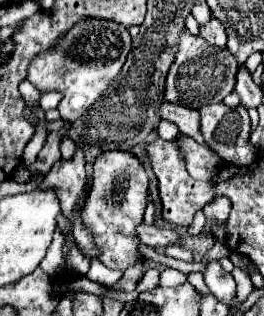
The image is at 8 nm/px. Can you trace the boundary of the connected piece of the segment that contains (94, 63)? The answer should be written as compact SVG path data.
M99 20L79 22L75 30L69 30L67 36L61 38L55 50L43 52L39 54L39 58L31 60L27 80L35 84L41 92L63 92L63 100L59 104L61 118L75 122L75 118L81 118L87 108L105 94L107 86L125 64L125 58L131 48L131 36L125 26Z

